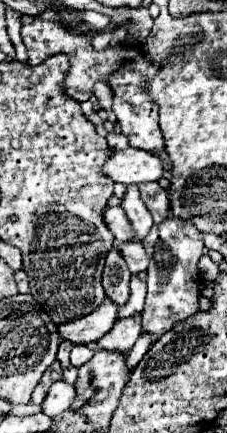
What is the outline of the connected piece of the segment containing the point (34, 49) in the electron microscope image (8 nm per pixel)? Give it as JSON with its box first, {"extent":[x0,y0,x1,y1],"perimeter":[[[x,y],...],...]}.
{"extent":[21,18,169,152],"perimeter":[[[37,18],[33,24],[27,24],[21,28],[21,38],[29,54],[29,64],[41,64],[49,56],[65,52],[69,56],[71,68],[65,78],[65,92],[83,102],[93,96],[93,86],[97,82],[105,82],[111,86],[113,92],[113,114],[117,116],[117,122],[121,124],[121,132],[129,138],[129,146],[149,150],[149,152],[165,152],[165,140],[159,130],[159,110],[157,104],[149,98],[149,80],[169,64],[169,58],[163,62],[151,62],[139,46],[107,46],[103,50],[95,50],[91,40],[85,34],[79,34],[71,26],[63,22],[47,22]]]}

